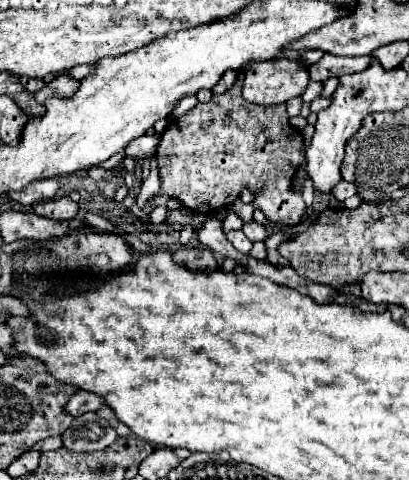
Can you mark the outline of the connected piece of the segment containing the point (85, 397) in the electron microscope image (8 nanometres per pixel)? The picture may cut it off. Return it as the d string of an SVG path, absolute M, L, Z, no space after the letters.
M76 391L68 405L66 405L66 411L72 415L72 417L78 417L82 413L88 413L88 411L98 411L102 405L106 405L106 401L102 401L102 397L94 395L94 393L88 393L88 391Z

